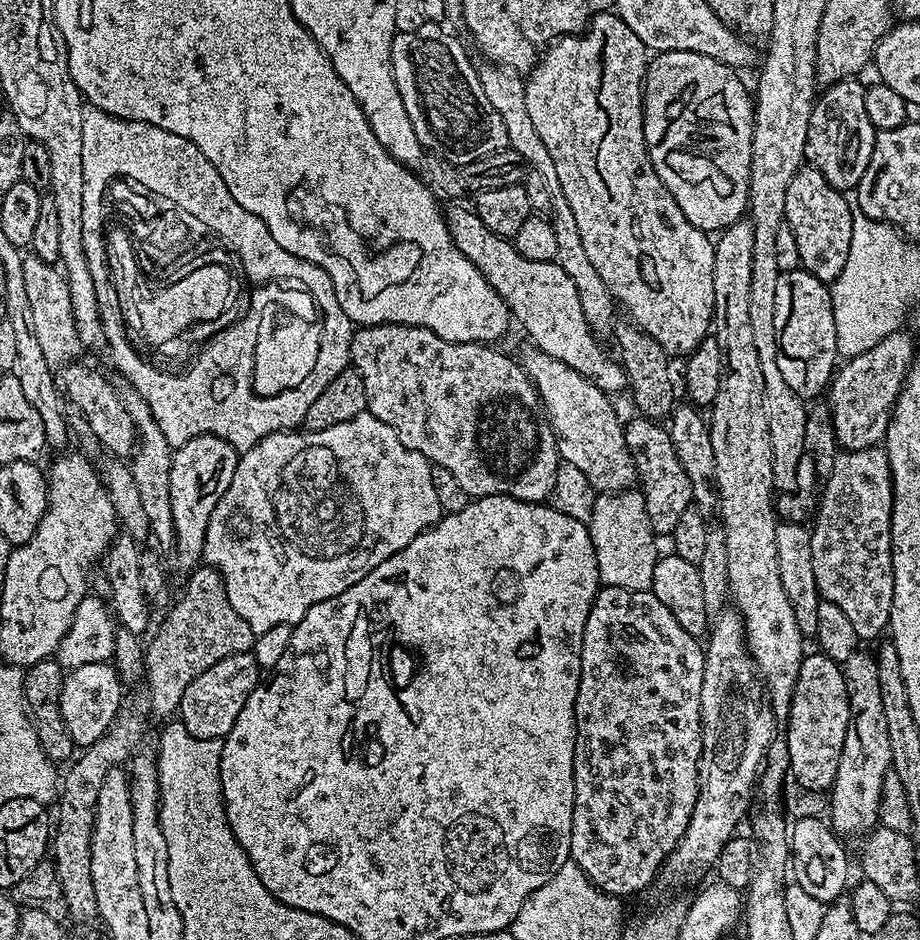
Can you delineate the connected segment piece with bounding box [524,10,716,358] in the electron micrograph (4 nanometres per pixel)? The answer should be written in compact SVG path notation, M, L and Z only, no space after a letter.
M615 11L600 12L588 21L588 27L579 34L559 37L543 49L542 55L537 59L534 67L527 73L524 85L526 86L526 107L530 113L530 122L538 130L538 138L542 138L542 146L550 154L556 171L556 184L566 194L566 202L570 202L570 210L574 213L574 219L578 221L578 230L582 234L582 246L598 270L602 282L610 290L613 301L618 302L628 311L627 319L637 324L643 332L650 334L662 350L666 350L669 357L687 357L704 341L709 335L714 324L716 315L716 295L714 294L714 250L715 243L710 239L709 233L703 232L698 226L694 226L682 214L676 199L670 194L670 190L658 178L654 166L648 157L646 150L646 138L644 137L644 76L648 73L648 62L650 59L649 48L641 39L630 30L622 18Z

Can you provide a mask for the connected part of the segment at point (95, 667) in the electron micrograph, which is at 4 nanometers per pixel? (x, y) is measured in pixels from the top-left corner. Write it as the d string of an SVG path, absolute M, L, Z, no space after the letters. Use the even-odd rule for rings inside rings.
M108 662L78 666L65 675L60 691L62 722L66 722L66 730L77 749L83 750L98 742L98 738L102 738L102 734L106 734L116 717L121 715L120 699L124 692L120 687L120 673Z

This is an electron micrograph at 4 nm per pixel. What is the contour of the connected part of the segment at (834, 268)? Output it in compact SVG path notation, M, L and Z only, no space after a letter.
M801 166L790 178L790 187L786 189L786 210L784 211L784 223L794 230L794 238L798 241L798 258L800 267L805 268L814 278L822 283L831 285L833 280L842 274L842 266L846 266L846 257L850 254L850 230L852 229L853 205L845 193L839 192L818 169L811 166Z

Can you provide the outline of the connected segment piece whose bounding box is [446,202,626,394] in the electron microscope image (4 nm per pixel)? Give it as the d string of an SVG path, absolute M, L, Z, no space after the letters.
M460 202L453 204L456 205L452 209L447 209L446 219L454 246L458 246L458 250L462 250L462 254L466 254L466 258L470 258L474 266L478 266L482 278L490 282L490 286L500 295L502 302L507 304L515 323L517 320L524 327L525 334L536 343L533 345L538 346L539 351L550 354L550 358L558 358L558 362L566 362L566 366L570 366L572 370L578 370L578 374L594 382L594 386L598 386L603 392L615 394L621 391L623 393L626 388L624 370L620 367L619 359L612 357L611 360L608 357L607 350L600 345L603 343L586 322L586 314L582 314L582 305L578 302L578 290L574 290L574 282L570 282L570 274L566 274L566 270L562 270L562 266L554 262L530 262L530 258L522 258L522 254L518 254L515 243L507 237L494 234L488 229L486 222L478 218L476 211L468 209L467 212Z

